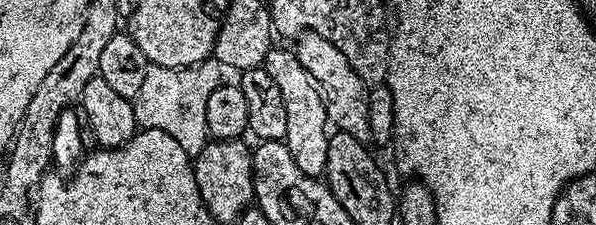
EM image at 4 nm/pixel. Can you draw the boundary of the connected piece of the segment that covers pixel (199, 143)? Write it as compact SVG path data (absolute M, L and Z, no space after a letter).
M213 61L188 69L149 66L139 93L131 100L138 128L163 129L163 133L179 141L183 153L197 156L211 139L207 129L207 101L222 82L221 74L222 68Z

